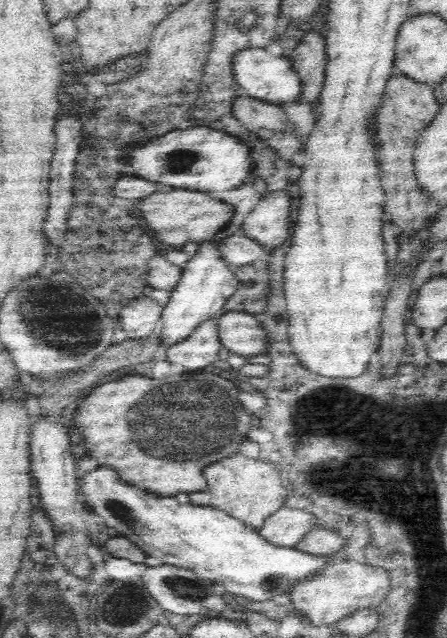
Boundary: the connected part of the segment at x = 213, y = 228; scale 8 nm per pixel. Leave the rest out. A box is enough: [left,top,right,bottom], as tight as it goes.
[133,190,234,248]

